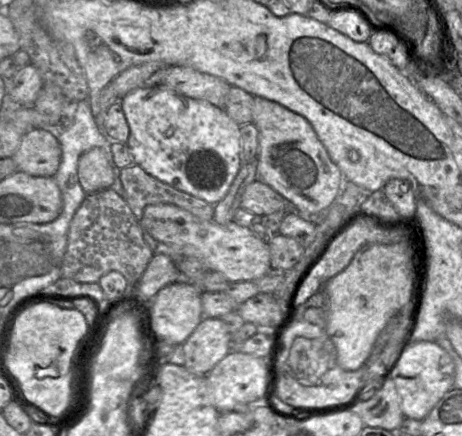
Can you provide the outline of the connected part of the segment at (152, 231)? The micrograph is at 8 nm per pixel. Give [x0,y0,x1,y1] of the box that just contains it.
[140,203,272,282]

